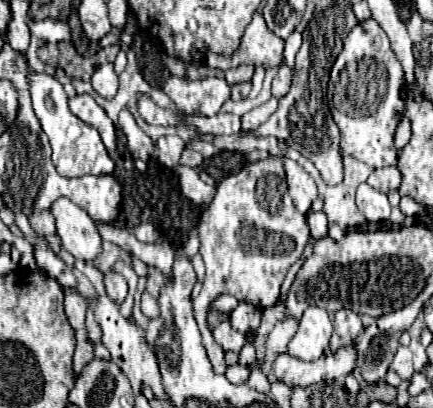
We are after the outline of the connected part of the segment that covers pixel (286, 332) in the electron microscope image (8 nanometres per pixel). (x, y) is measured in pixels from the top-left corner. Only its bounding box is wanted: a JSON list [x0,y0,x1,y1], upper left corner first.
[261,317,298,381]

